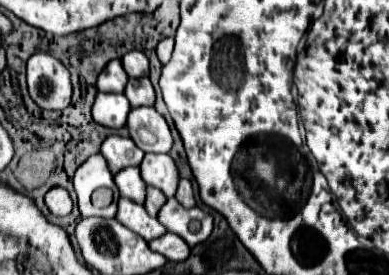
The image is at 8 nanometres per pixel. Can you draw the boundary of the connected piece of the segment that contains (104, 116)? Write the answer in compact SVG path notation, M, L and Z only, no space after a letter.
M98 93L92 105L94 121L110 129L124 127L128 113L130 113L130 103L122 93Z

